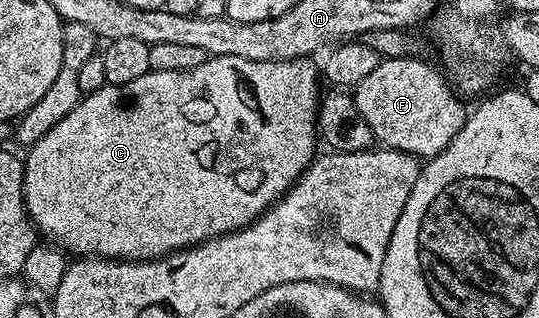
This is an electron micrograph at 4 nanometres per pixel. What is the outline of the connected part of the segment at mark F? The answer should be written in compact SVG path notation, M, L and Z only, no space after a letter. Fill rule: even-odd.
M406 55L396 59L380 58L377 69L353 88L353 94L365 125L373 129L376 144L418 155L426 161L451 144L465 125L469 111L463 108L456 88L442 70L439 72L433 64L415 58Z

